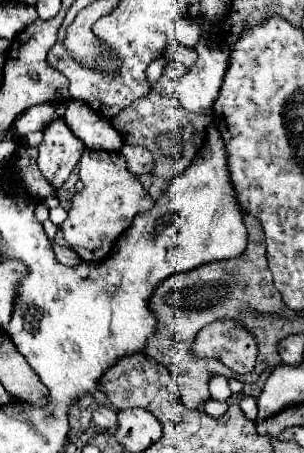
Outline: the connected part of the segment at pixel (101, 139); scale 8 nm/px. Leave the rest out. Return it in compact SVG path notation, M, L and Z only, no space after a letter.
M72 100L68 102L64 120L72 132L86 144L90 150L108 150L108 152L118 152L124 144L122 136L112 128L110 120L100 116L98 112L92 112L88 104L82 100Z

